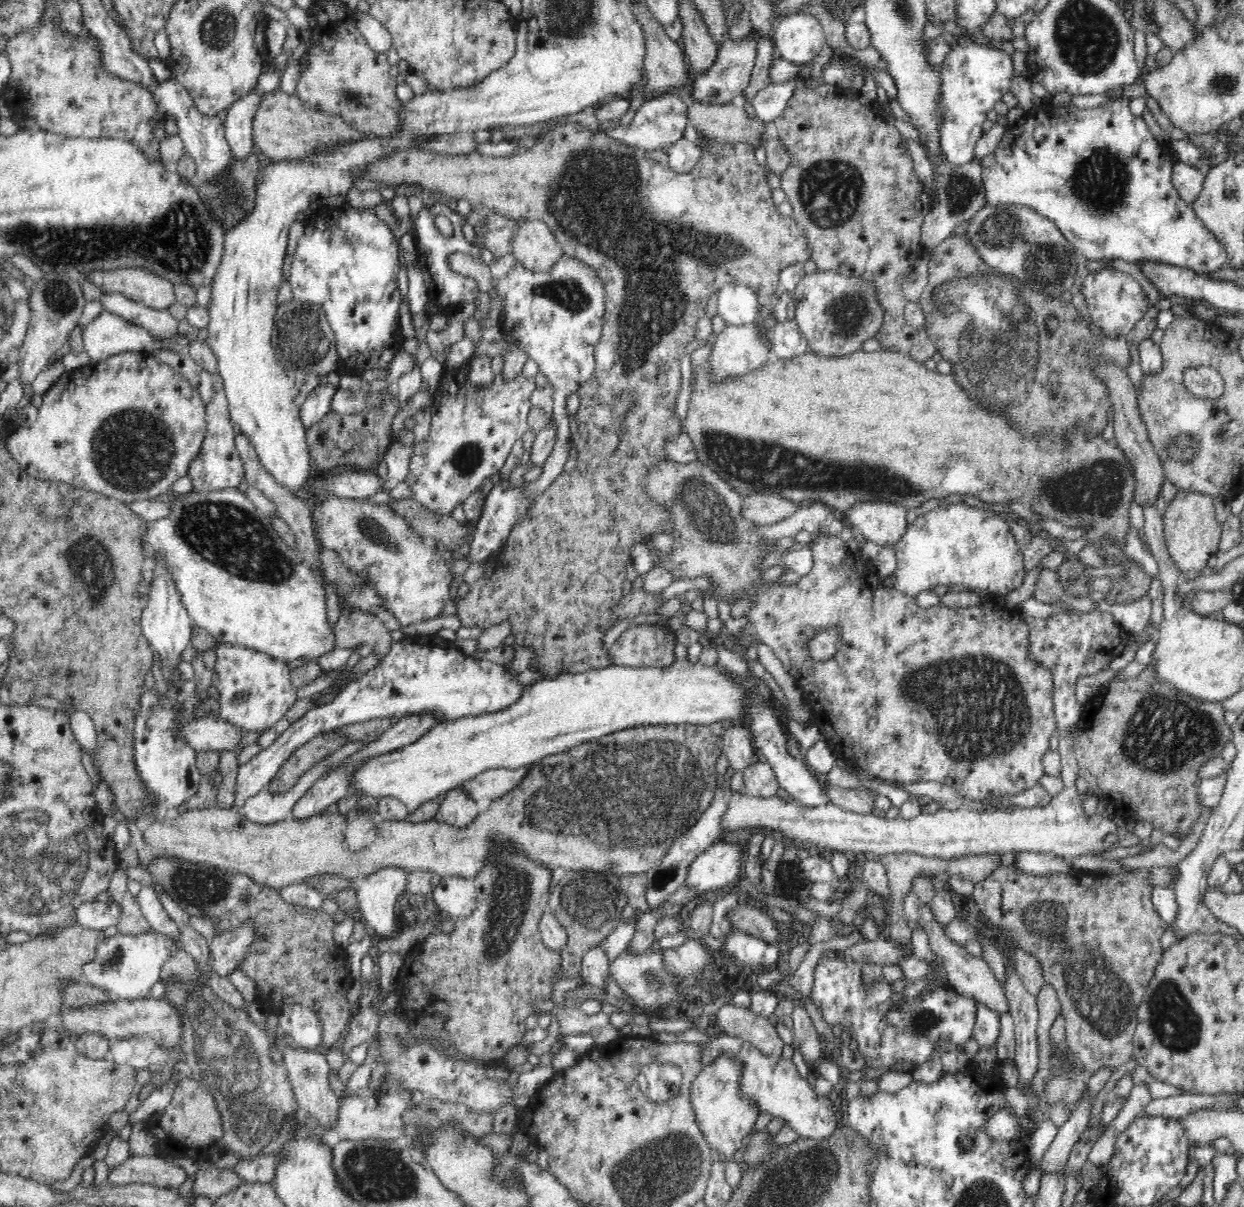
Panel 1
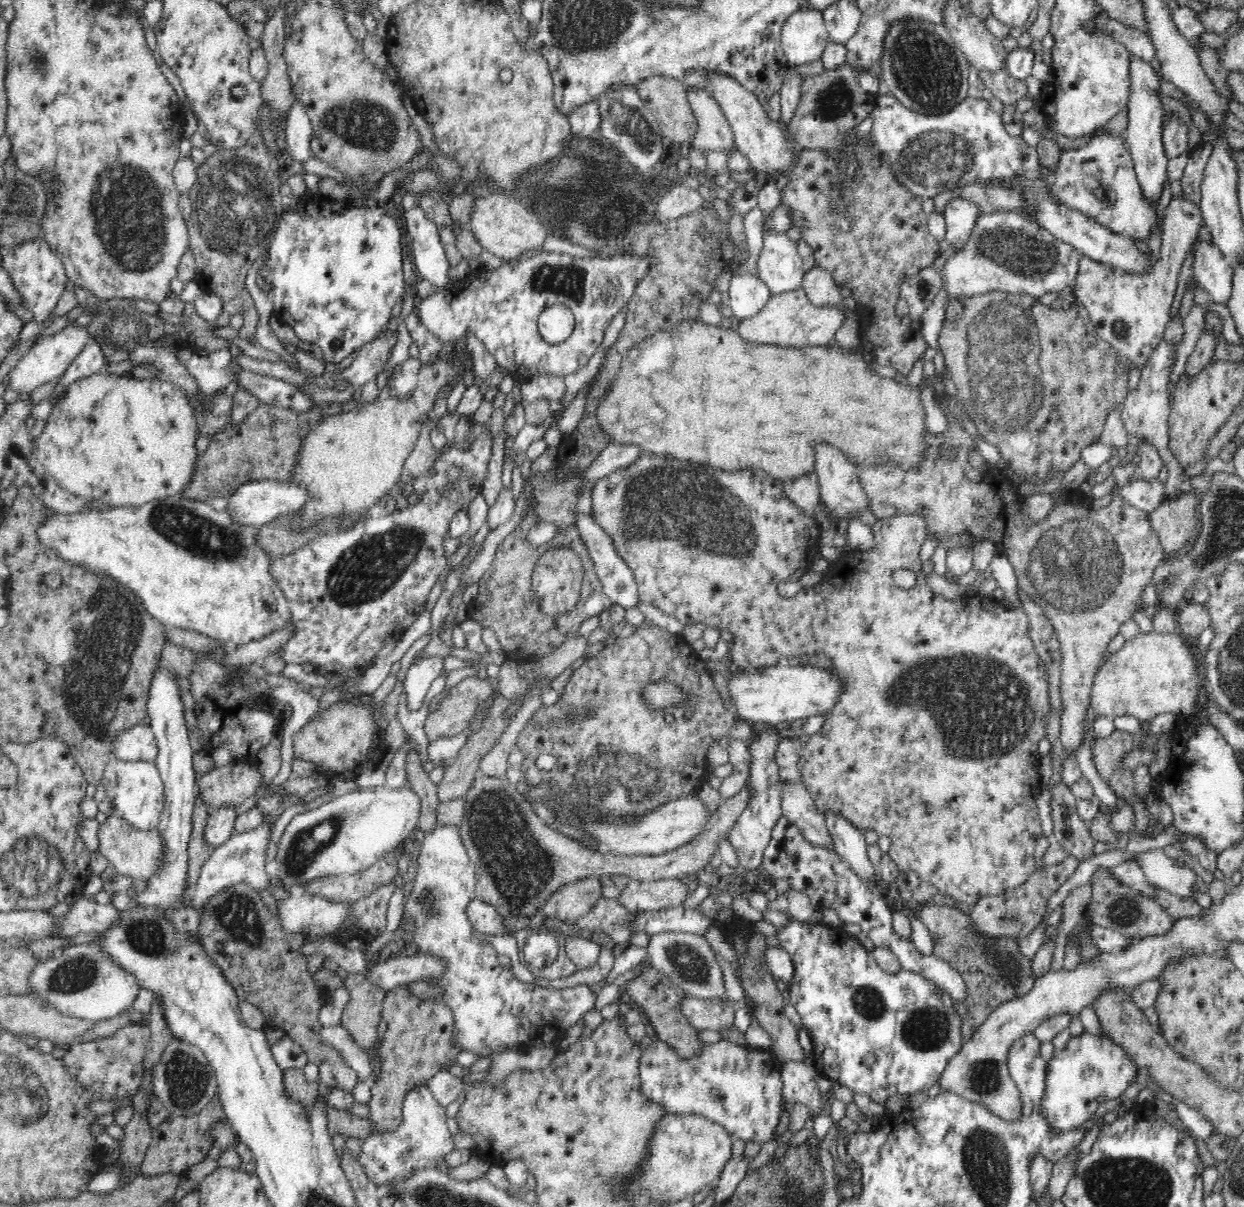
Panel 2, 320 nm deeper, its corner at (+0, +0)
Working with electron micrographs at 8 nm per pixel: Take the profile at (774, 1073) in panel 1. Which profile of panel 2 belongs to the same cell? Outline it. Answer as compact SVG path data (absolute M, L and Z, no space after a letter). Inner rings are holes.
M659 1040L658 1042L654 1042L650 1044L650 1046L645 1047L641 1056L639 1073L641 1076L642 1090L646 1094L646 1098L650 1099L650 1101L657 1102L660 1106L665 1106L666 1114L702 1114L702 1117L710 1118L710 1121L722 1125L722 1128L728 1129L734 1138L740 1138L740 1140L743 1140L745 1143L754 1140L754 1142L763 1144L772 1140L772 1134L774 1134L774 1130L776 1130L776 1126L778 1126L778 1120L780 1120L780 1102L782 1102L782 1096L785 1096L785 1094L780 1094L782 1089L784 1089L785 1083L782 1081L782 1064L768 1049L748 1050L748 1056L746 1056L746 1052L744 1052L742 1046L736 1046L736 1044L732 1044L732 1042L724 1042L724 1040L720 1040L720 1042L716 1042L716 1044L704 1044L702 1046L704 1046L704 1052L702 1052L700 1056L694 1056L694 1058L682 1058L682 1056L679 1056L677 1050L674 1050L673 1046L670 1046L669 1042L666 1041Z

